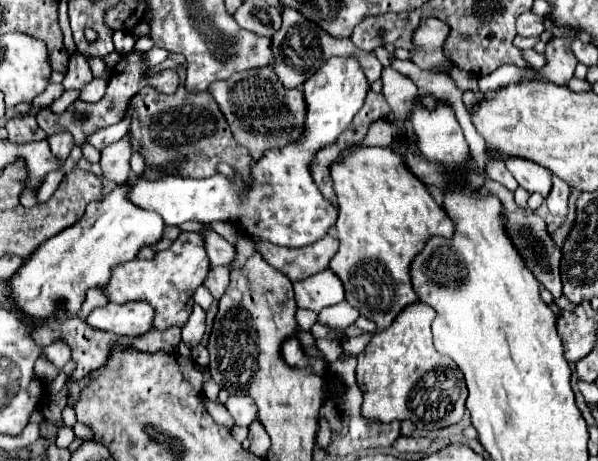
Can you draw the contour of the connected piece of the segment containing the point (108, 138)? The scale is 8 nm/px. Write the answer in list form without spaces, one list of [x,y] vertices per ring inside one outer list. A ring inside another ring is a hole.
[[[128,109],[120,123],[96,131],[87,138],[87,142],[101,151],[127,134],[131,118],[132,109]]]

